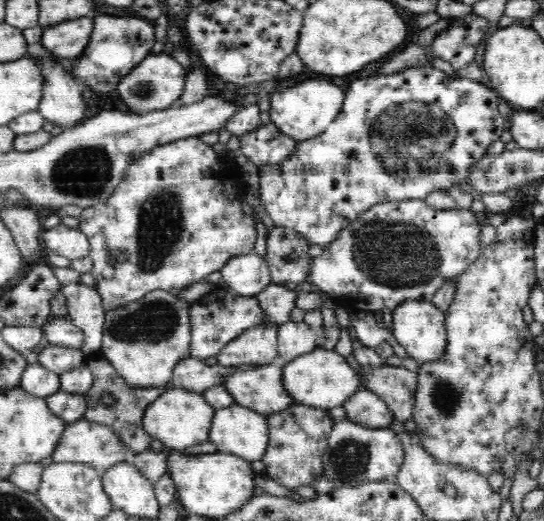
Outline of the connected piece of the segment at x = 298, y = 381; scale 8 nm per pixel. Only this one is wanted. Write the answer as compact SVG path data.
M317 348L309 354L296 357L292 362L286 362L282 368L282 378L284 378L285 389L296 404L318 409L330 410L342 406L352 394L356 394L358 390L362 389L361 378L358 376L356 366L354 367L351 359L336 353L335 350L324 350L322 348Z

